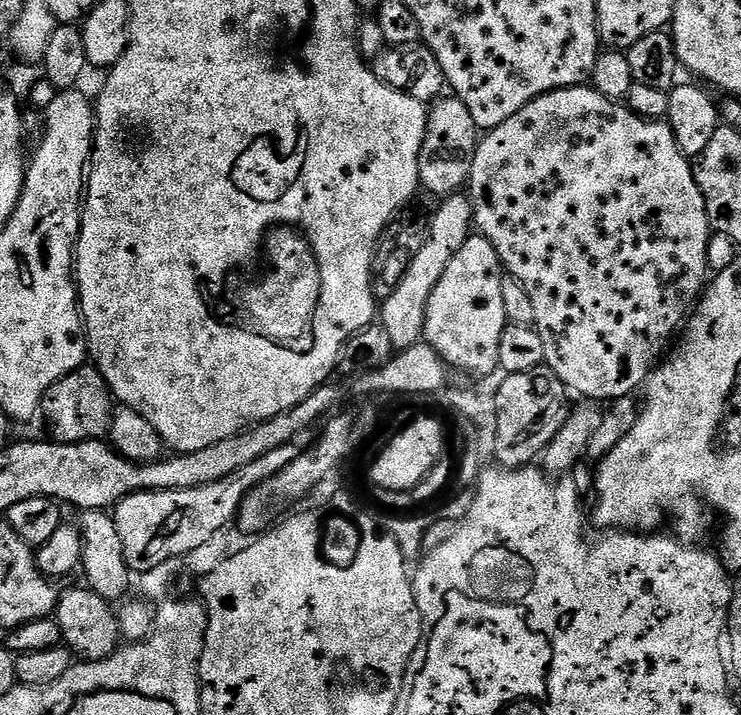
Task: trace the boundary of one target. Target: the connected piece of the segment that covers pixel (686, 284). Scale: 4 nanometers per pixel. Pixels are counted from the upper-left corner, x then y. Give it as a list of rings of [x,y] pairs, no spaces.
[[[590,86],[560,88],[557,92],[548,92],[537,100],[531,100],[522,106],[522,110],[518,110],[518,114],[502,122],[502,126],[491,129],[485,136],[488,137],[485,140],[483,137],[478,144],[480,181],[476,184],[475,196],[477,201],[484,201],[478,204],[474,224],[479,235],[485,236],[490,246],[494,246],[505,273],[517,280],[526,294],[530,294],[536,319],[534,327],[542,338],[547,371],[554,373],[569,393],[577,392],[580,398],[588,402],[615,402],[624,396],[632,396],[635,388],[637,391],[643,385],[665,355],[669,347],[668,339],[677,335],[690,309],[705,291],[710,276],[706,262],[706,246],[710,235],[708,211],[689,157],[682,154],[667,122],[646,120],[623,103],[598,94]]]

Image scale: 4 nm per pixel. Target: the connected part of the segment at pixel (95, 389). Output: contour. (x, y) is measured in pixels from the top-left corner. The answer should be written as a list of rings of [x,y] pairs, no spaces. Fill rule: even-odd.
[[[84,363],[78,370],[58,378],[40,403],[40,412],[48,423],[47,435],[57,444],[81,444],[87,440],[100,440],[107,437],[110,432],[110,413],[114,407],[114,397],[108,391],[108,383],[102,378],[102,374],[91,363]]]

